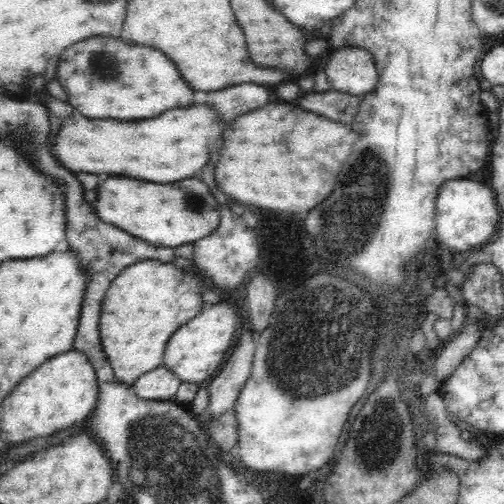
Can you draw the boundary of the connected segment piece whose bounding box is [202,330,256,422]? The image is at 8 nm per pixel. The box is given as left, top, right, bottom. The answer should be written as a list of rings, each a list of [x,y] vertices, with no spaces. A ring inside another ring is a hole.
[[[242,332],[232,354],[228,356],[223,368],[216,376],[207,380],[209,403],[202,420],[216,418],[232,409],[238,395],[252,372],[256,344],[252,344],[252,334]]]

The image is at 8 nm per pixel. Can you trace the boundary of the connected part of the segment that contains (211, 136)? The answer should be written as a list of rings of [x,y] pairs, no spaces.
[[[194,104],[190,108],[174,108],[166,110],[166,114],[160,114],[158,118],[148,120],[134,120],[134,122],[118,122],[118,120],[76,120],[72,124],[61,125],[60,132],[48,151],[57,157],[58,162],[64,164],[72,172],[90,172],[90,174],[120,174],[130,178],[140,178],[148,182],[176,182],[178,178],[190,178],[196,172],[200,172],[206,164],[212,152],[218,152],[224,142],[224,128],[220,128],[219,115],[207,104]]]

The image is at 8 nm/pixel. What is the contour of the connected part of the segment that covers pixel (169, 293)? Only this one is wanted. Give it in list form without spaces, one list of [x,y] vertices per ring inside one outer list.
[[[154,259],[127,266],[112,280],[102,302],[100,336],[102,348],[120,382],[132,385],[138,377],[162,365],[170,334],[206,306],[202,301],[204,288],[210,288],[209,282],[193,269],[190,273],[174,263]]]

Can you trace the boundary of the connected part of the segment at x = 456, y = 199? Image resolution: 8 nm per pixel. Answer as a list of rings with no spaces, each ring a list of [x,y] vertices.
[[[470,178],[444,182],[436,197],[434,237],[444,242],[453,252],[464,252],[486,245],[495,236],[494,230],[500,218],[493,190],[488,184],[480,184]]]

